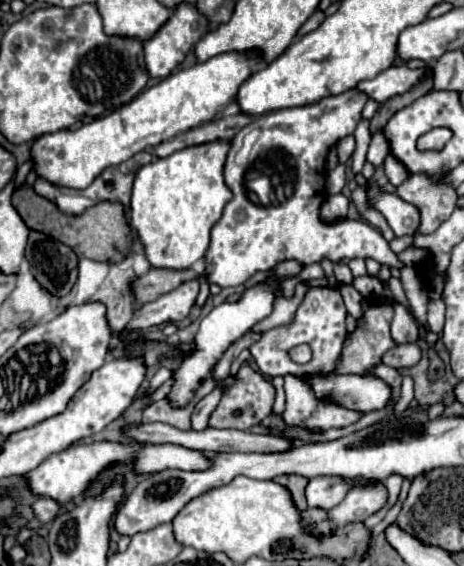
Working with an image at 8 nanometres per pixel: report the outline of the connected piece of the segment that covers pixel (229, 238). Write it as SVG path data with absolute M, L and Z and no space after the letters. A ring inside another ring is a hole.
M347 90L339 96L329 96L323 98L317 104L311 106L303 106L303 108L287 108L287 110L277 110L271 114L263 114L259 118L253 118L229 144L229 154L227 154L227 162L225 162L225 184L229 186L229 190L233 192L233 200L225 206L221 220L213 226L211 230L211 246L205 254L205 264L203 270L197 274L195 280L189 280L187 284L181 284L179 288L159 296L157 300L143 304L139 308L135 308L135 314L131 318L131 322L127 324L127 332L131 330L147 330L151 326L163 326L167 322L181 322L189 310L193 308L199 288L201 288L201 278L205 278L209 284L217 284L217 286L241 286L247 278L251 278L255 272L259 270L269 270L275 264L283 262L283 260L297 260L301 264L313 264L319 262L323 256L327 256L329 260L337 262L341 258L375 258L381 264L387 264L391 268L403 268L405 264L397 258L397 254L391 252L387 240L381 236L381 232L377 228L371 228L367 222L361 220L345 220L345 222L337 222L337 224L325 224L319 218L319 208L323 204L325 198L325 158L329 154L329 148L341 140L343 136L349 136L355 132L355 126L361 120L361 110L367 102L367 96L359 90ZM251 130L261 130L257 144L251 148L251 154L247 158L245 166L239 166L235 162L235 154L241 148L243 136L249 134ZM259 176L267 176L271 182L271 192L267 194L267 202L263 204L261 198L257 196L255 190L249 188L249 182L253 182L253 178Z

